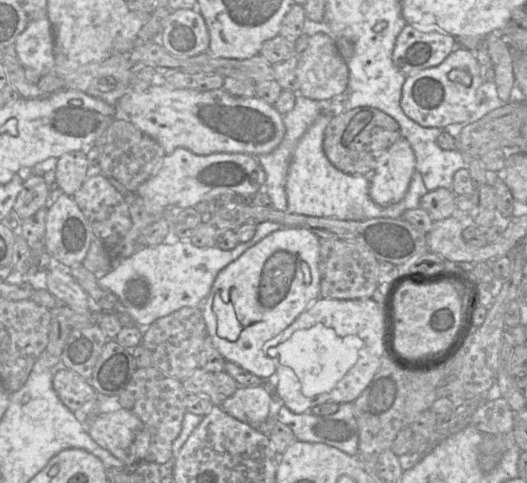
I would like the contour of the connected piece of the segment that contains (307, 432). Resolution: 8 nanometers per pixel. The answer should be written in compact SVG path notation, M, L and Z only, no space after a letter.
M351 402L339 404L335 413L326 416L295 414L282 405L277 419L291 428L298 441L324 443L350 456L357 455L358 427Z

